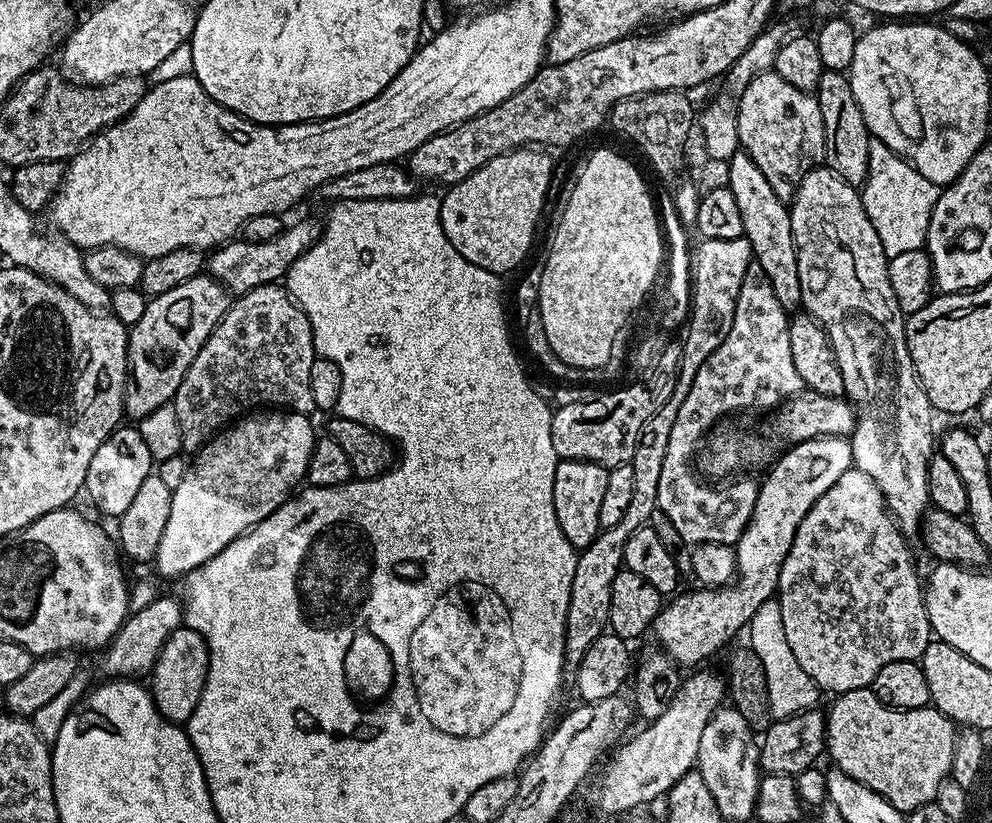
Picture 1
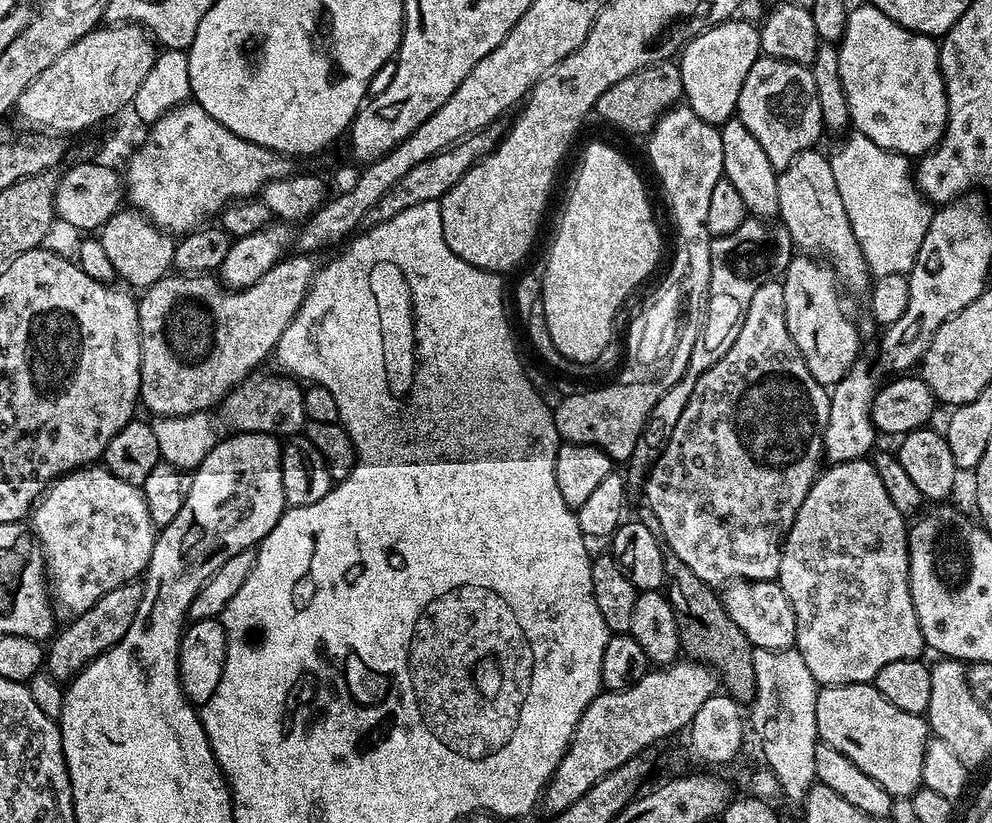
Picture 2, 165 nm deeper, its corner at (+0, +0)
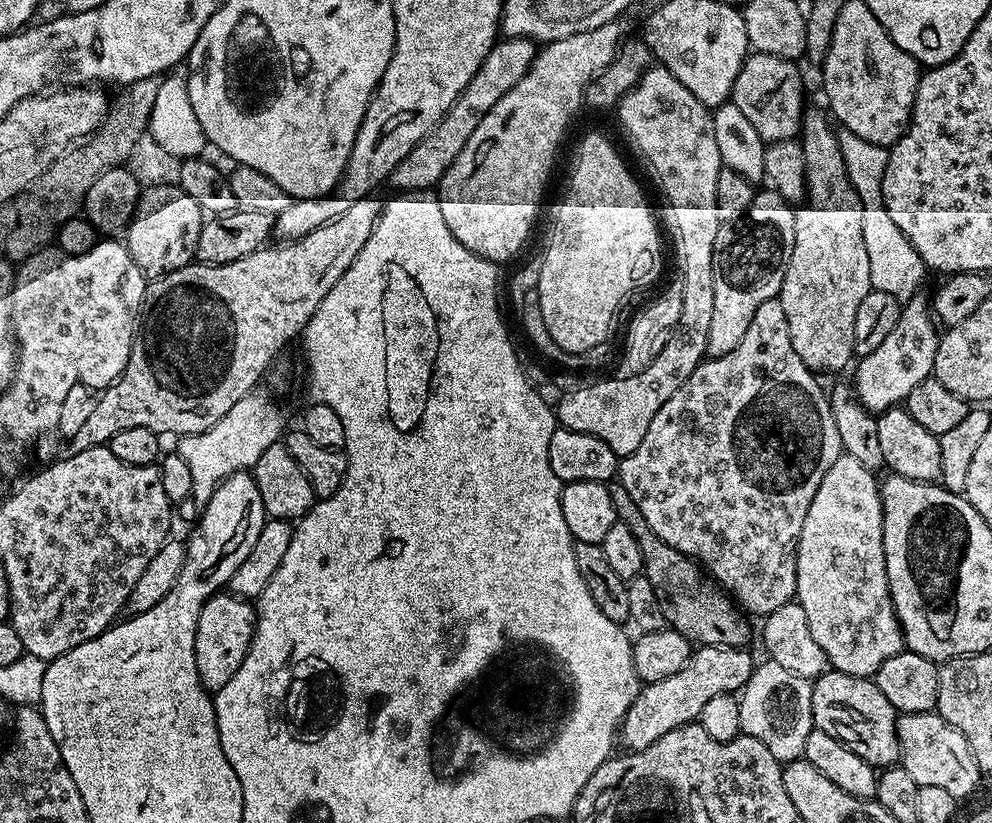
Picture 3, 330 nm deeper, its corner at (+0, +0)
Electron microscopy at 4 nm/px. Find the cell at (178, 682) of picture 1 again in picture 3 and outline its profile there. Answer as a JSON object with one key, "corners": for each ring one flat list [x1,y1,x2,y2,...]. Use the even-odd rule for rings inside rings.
{"corners":[[217,594,202,606,194,634,194,662,198,666,202,686,209,693,222,690,222,686,226,686,226,682,238,674,238,666,242,666,242,658,246,658,248,647,252,645,255,629,255,607,241,596]]}

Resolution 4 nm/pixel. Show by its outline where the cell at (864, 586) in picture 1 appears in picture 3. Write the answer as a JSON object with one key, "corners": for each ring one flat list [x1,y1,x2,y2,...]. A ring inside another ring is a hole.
{"corners":[[843,454,826,470,796,543,794,597,806,610,810,634,822,646,829,665,838,672,869,678,875,677,886,658,906,648,886,574,880,484,872,476,873,469]]}

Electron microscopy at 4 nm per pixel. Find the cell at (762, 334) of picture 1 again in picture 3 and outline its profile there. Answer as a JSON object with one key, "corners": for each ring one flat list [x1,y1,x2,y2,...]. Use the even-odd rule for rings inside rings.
{"corners":[[779,298,762,302,762,306,754,310,754,322,750,322,750,330,746,330,742,342,738,342,730,354,705,359,704,363,697,366,694,374,690,374,690,378,686,378,686,382,674,390,666,406,654,414,654,422,650,422,650,430,646,430,646,438,642,438,638,450,623,457,618,464,618,481,646,518,650,530,666,545,703,565,707,574,730,594,732,600,745,613,756,618,770,615,778,610,778,606,793,603,796,595,796,543,802,534,802,522,806,522,806,510,810,510,810,502,814,502,814,494,818,494,818,486,822,486,826,470,830,470,830,466,834,466,834,462,842,455,840,435,838,426,834,426,828,392,820,389,815,379,819,380,812,369,804,365,802,358,798,358,790,342,790,326,786,322,782,302]]}

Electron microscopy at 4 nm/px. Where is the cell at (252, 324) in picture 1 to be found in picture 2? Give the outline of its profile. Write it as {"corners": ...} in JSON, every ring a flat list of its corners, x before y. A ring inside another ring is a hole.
{"corners":[[253,374,229,391,219,405,229,429,236,432,265,432,277,438,303,433,308,415,304,409,304,388,287,374,260,376]]}

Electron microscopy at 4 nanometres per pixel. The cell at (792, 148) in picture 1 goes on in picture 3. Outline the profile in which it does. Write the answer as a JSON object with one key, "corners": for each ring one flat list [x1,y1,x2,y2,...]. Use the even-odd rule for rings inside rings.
{"corners":[[752,52,744,61,742,70,732,87,731,103,742,110,742,115,754,125,754,130,765,142,795,140,804,121,804,80,797,65,786,58]]}

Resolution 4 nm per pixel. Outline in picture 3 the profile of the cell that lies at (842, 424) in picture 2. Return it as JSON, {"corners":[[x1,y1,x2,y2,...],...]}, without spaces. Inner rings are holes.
{"corners":[[917,294,901,307,900,317,894,326,894,330,890,330,890,335,878,345,877,349,872,350,870,354,859,357,858,363,855,365,855,368,857,367,856,384,854,383,856,398,873,414,879,414,885,412,888,408,903,405,904,399,910,394,910,390,914,390,914,386,918,386,918,382,932,376,934,354,938,354,941,333,936,332,938,324,934,319,929,301,927,299,924,301,922,297,923,295]]}

